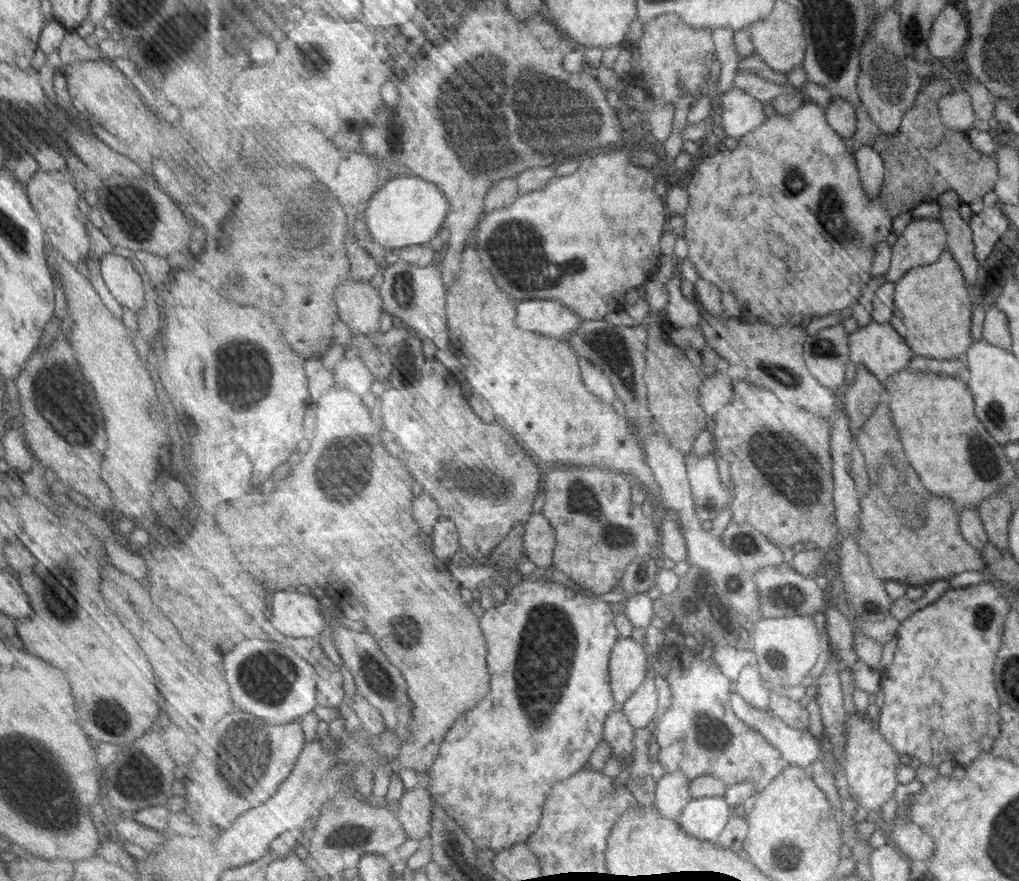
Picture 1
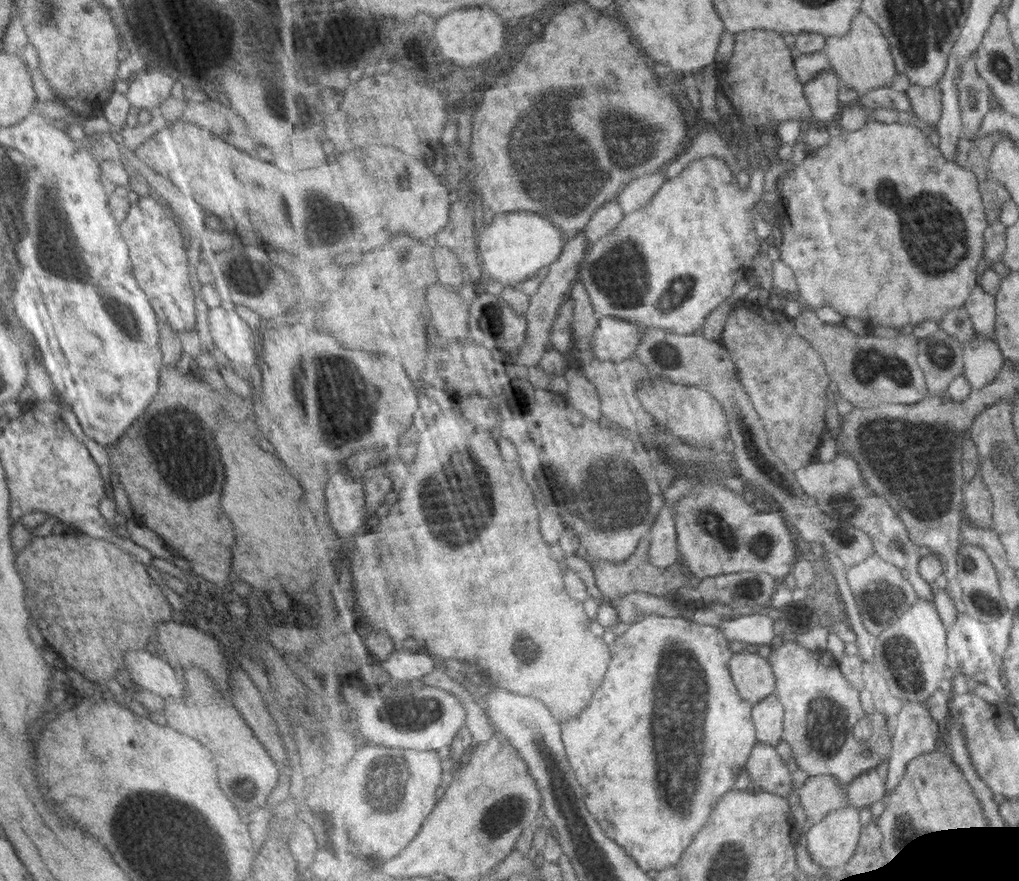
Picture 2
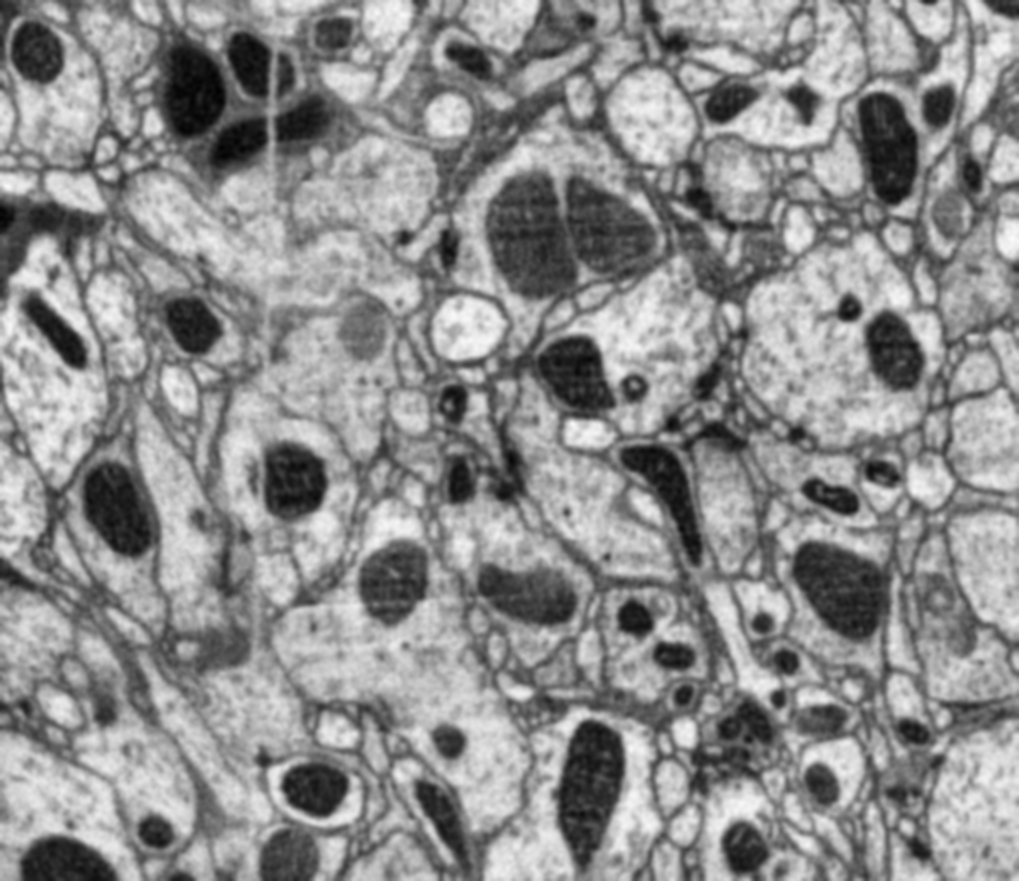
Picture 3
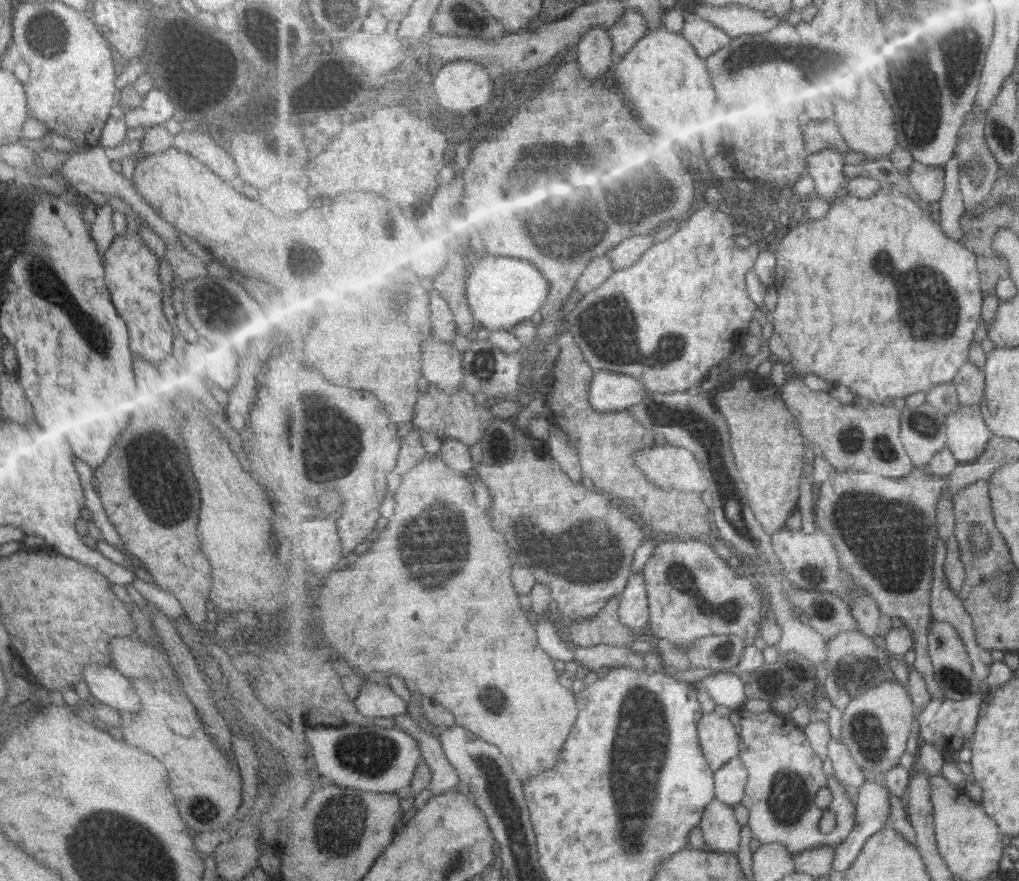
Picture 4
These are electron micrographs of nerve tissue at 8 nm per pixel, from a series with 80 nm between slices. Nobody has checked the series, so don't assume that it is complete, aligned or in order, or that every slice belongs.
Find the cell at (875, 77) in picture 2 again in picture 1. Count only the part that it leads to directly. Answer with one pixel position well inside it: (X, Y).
(780, 41)

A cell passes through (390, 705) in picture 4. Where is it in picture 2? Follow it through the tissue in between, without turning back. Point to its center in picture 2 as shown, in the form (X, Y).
(406, 667)

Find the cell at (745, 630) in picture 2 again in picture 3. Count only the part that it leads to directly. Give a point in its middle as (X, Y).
(685, 731)

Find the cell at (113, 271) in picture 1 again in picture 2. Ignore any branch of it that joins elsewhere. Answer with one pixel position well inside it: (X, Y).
(230, 335)

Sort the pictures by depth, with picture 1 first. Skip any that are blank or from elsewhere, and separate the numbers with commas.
1, 3, 4, 2

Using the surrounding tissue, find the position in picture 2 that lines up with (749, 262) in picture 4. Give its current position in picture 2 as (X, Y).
(751, 199)

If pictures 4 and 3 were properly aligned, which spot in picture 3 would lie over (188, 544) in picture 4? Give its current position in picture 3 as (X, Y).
(149, 572)

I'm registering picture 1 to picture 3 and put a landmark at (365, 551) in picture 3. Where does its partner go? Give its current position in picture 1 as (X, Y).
(316, 438)

